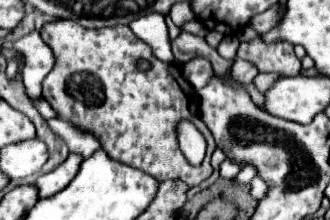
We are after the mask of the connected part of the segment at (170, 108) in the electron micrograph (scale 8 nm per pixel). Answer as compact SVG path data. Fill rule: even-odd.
M54 20L42 26L40 30L42 40L52 48L56 56L56 64L52 72L42 82L42 96L50 102L54 112L60 120L68 120L74 126L78 126L84 132L90 132L100 142L102 150L118 162L124 162L132 168L138 168L156 180L182 180L188 186L198 186L202 180L206 180L212 174L210 156L216 148L214 138L208 130L208 126L200 120L198 114L198 96L196 90L184 80L182 70L176 64L160 62L156 56L152 56L152 50L142 42L136 40L130 26L116 26L116 28L100 28L100 30L88 30L74 20ZM140 58L146 58L152 68L148 72L138 72L136 62ZM188 118L196 124L196 128L204 134L208 142L206 158L200 166L192 166L184 154L178 148L174 126L178 120Z

